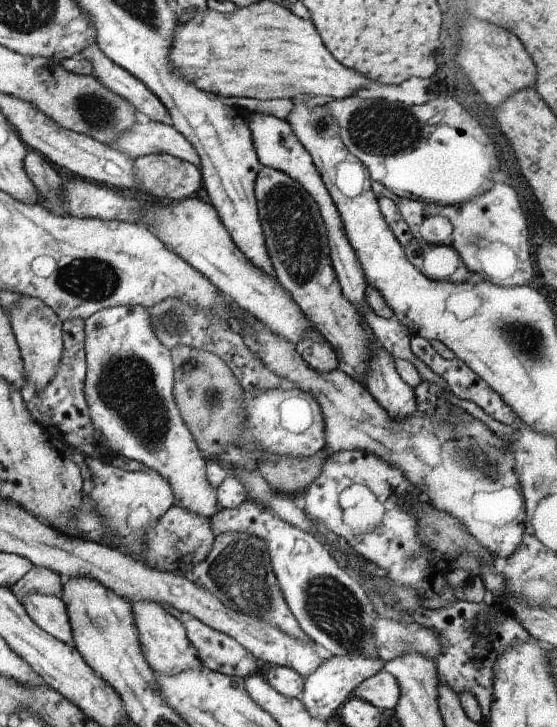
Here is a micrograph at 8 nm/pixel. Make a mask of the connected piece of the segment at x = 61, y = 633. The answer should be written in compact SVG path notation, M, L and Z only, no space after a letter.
M29 592L20 601L32 619L50 633L50 636L55 636L58 640L65 641L67 645L74 646L69 613L65 601L60 596Z

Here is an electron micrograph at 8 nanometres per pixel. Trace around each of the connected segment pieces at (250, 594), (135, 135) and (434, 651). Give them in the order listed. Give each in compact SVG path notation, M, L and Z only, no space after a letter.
M246 533L219 534L208 556L193 568L191 580L209 590L231 609L262 619L288 636L311 642L311 638L286 604L285 595L273 571L268 546L262 539Z
M156 121L137 122L122 136L118 136L116 143L110 143L108 146L134 160L150 153L169 153L198 167L201 163L196 149L172 124L166 125Z
M379 619L374 624L378 656L389 661L404 651L416 651L436 661L443 647L439 634L416 622L401 623L394 619Z

